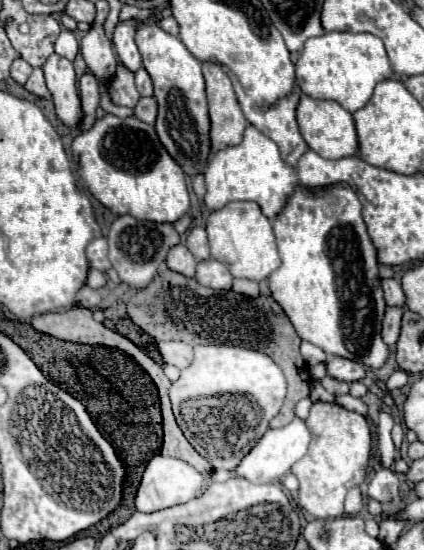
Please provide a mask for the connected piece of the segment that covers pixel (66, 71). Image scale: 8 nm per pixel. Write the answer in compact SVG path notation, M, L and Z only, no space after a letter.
M51 53L43 65L43 73L45 73L47 89L51 91L55 101L57 117L69 127L79 127L83 111L75 85L77 77L75 77L73 63L57 53Z

